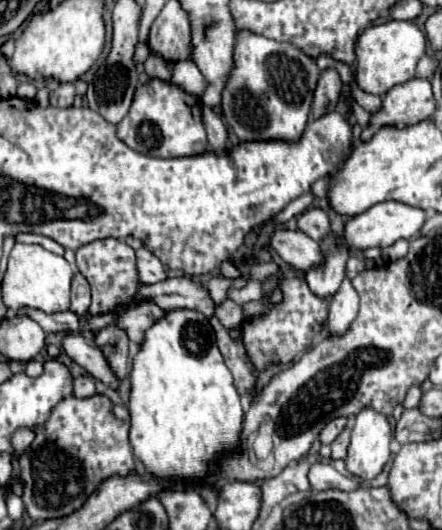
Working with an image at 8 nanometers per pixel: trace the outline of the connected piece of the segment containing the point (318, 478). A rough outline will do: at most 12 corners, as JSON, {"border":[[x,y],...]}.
{"border":[[315,463],[309,471],[317,491],[355,491],[357,481],[337,473],[331,463]]}

